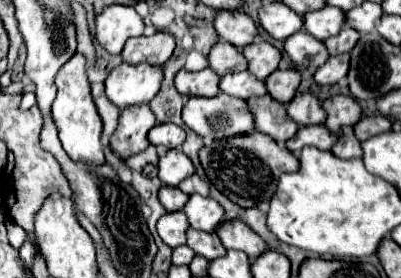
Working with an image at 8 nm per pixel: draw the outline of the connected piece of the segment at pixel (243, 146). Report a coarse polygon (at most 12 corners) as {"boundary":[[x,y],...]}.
{"boundary":[[259,131],[199,151],[239,207],[269,201],[299,159]]}

